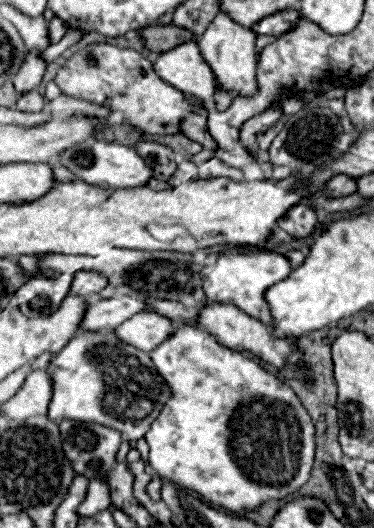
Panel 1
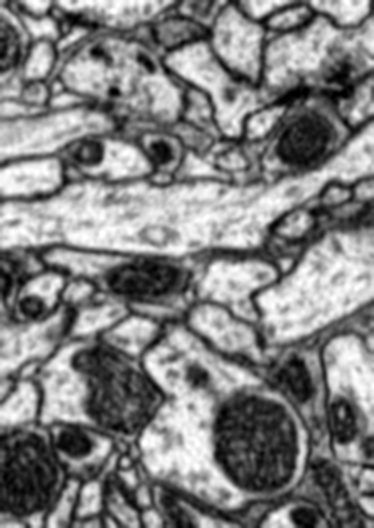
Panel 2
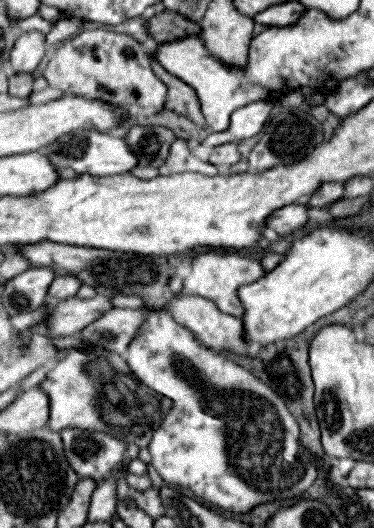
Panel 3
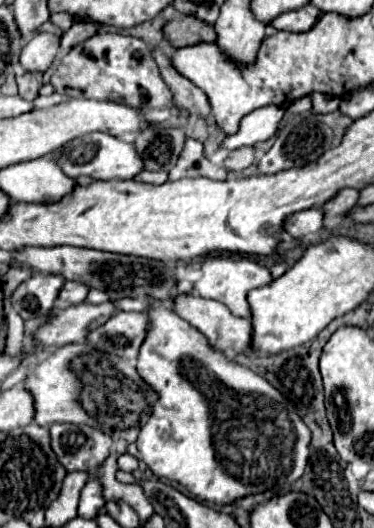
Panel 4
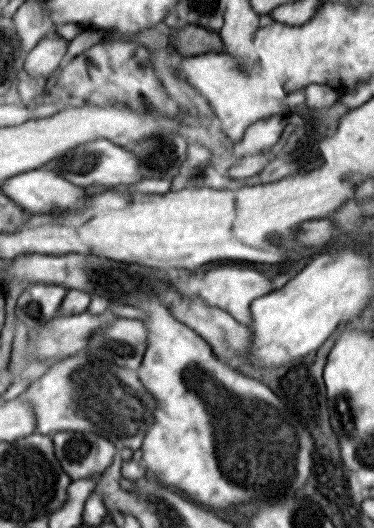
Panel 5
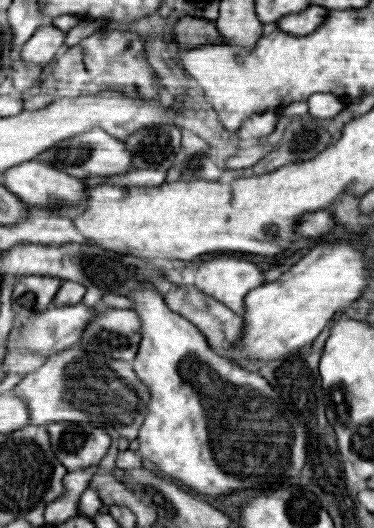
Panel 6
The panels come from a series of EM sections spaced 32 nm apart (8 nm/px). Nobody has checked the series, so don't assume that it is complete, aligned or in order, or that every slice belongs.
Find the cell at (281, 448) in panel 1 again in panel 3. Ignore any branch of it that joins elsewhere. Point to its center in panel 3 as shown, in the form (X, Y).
(233, 437)

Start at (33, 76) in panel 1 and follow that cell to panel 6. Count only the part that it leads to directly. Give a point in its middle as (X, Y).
(41, 48)

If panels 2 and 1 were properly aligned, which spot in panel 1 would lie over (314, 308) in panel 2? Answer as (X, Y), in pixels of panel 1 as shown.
(322, 303)

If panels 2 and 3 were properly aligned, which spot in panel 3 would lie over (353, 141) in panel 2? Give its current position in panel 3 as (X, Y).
(341, 136)

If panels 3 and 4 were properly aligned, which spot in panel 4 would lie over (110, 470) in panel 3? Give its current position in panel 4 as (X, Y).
(98, 465)

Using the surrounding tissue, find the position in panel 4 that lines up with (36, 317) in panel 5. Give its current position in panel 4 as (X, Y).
(32, 308)

